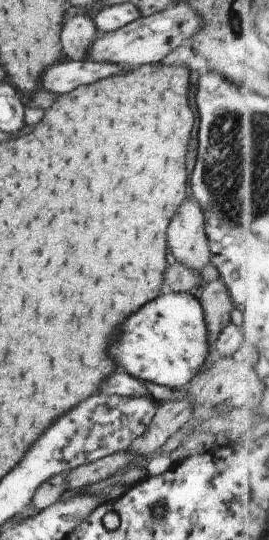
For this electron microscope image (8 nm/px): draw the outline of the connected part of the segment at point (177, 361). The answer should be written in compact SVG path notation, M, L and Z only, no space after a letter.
M189 291L161 294L119 326L109 356L131 376L180 389L201 372L209 354L208 332L200 300Z

